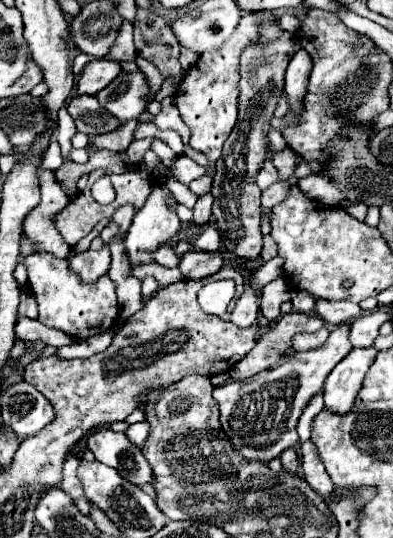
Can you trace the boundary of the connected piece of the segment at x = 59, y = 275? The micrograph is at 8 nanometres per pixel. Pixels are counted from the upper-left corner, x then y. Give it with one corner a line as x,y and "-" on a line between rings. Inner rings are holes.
33,253
29,257
25,257
23,265
27,267
27,289
33,293
33,297
37,299
39,305
39,321
45,323
47,327
55,327
61,329
65,333
69,333
75,339
87,339
99,333
105,333
109,329
113,329
117,317
119,317
119,303
117,303
117,295
115,295
115,283
103,275
99,277
95,283
85,283
79,279
79,275
75,271
69,269
69,259
71,257
55,257
51,253

